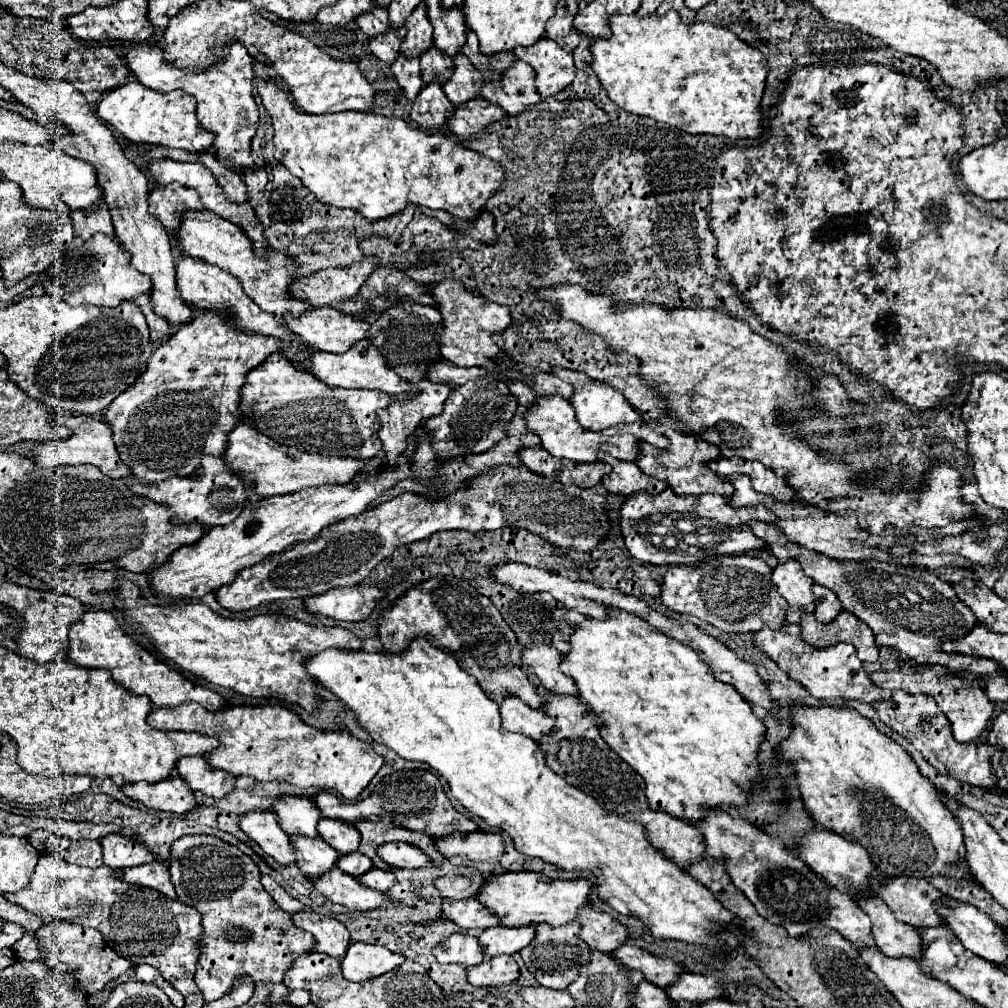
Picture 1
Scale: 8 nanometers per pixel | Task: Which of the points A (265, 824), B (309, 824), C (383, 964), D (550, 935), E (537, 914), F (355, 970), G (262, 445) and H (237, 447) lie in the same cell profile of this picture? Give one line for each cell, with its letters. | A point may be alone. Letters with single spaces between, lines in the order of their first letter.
A
B
C F
D
E
G H

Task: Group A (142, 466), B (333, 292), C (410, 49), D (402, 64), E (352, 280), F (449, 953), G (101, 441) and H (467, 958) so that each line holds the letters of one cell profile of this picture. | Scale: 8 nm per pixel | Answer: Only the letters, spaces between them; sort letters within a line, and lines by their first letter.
A
B E
C
D
F H
G

